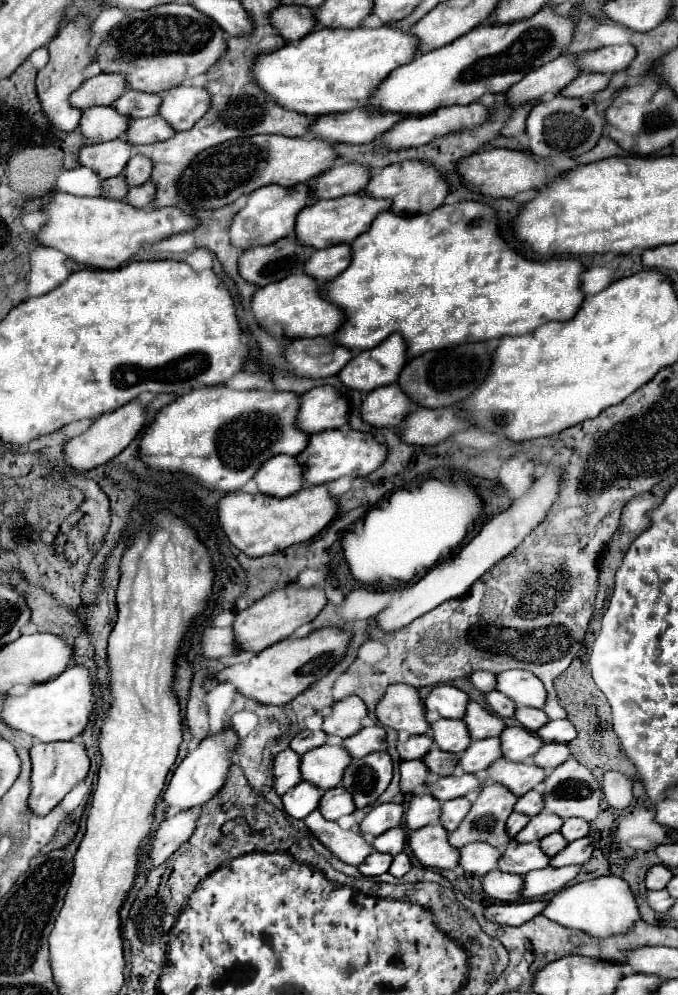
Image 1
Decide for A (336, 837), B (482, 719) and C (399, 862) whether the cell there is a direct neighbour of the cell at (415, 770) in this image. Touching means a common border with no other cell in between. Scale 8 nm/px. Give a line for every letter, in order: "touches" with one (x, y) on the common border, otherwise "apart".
A: apart
B: apart
C: apart

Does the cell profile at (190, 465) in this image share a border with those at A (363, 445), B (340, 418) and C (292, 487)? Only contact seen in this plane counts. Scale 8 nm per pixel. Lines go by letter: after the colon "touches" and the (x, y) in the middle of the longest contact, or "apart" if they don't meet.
A: touches (305, 446)
B: touches (297, 418)
C: touches (270, 459)

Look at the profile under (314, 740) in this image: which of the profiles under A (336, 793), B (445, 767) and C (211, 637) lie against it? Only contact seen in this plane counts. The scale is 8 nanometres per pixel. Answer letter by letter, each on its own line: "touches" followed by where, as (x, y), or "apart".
A: apart
B: apart
C: apart

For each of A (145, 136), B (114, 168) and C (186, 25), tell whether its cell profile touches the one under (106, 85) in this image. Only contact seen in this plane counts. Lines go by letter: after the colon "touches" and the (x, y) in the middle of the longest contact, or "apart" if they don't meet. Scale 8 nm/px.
A: apart
B: apart
C: touches (122, 74)

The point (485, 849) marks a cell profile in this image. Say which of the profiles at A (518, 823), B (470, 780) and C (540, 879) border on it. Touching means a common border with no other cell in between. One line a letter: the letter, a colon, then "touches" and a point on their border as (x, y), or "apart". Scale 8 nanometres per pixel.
A: apart
B: apart
C: apart

